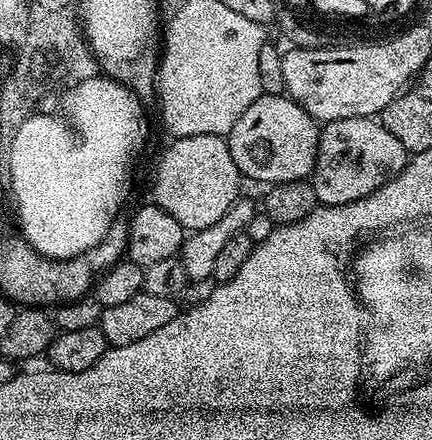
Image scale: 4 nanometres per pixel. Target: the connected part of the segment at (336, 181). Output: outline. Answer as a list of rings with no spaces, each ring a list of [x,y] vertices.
[[[354,116],[340,120],[328,120],[320,127],[317,142],[315,168],[309,177],[320,205],[341,206],[357,202],[373,190],[385,186],[401,170],[409,159],[409,153],[389,130],[385,130],[379,118],[374,116]]]

